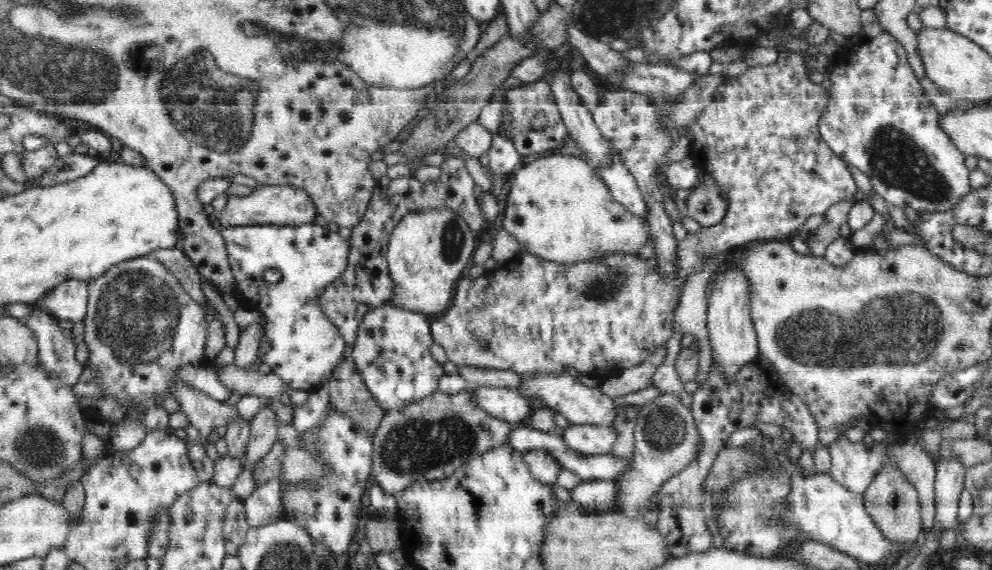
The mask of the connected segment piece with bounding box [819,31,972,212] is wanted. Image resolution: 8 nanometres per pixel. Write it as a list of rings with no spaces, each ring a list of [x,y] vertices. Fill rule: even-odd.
[[[884,31],[878,34],[876,38],[864,39],[864,44],[860,44],[860,48],[853,48],[852,52],[844,52],[844,56],[840,56],[840,63],[836,64],[836,68],[828,74],[833,83],[829,90],[828,106],[825,114],[820,118],[819,133],[822,140],[826,143],[836,156],[839,156],[844,162],[852,164],[853,167],[862,171],[872,182],[872,187],[876,194],[883,197],[887,203],[894,204],[904,208],[914,208],[917,211],[930,211],[930,212],[944,212],[952,210],[958,201],[966,197],[971,191],[970,187],[970,169],[965,164],[965,154],[960,152],[956,145],[952,142],[951,136],[942,131],[940,125],[940,113],[937,108],[930,104],[927,99],[926,91],[920,85],[920,79],[915,76],[912,67],[908,63],[908,56],[904,47],[892,36],[890,33]]]

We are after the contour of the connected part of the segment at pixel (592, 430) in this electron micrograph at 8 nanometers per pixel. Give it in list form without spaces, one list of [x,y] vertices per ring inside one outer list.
[[[571,424],[563,429],[562,438],[568,447],[581,455],[603,455],[610,453],[618,433],[608,425]]]

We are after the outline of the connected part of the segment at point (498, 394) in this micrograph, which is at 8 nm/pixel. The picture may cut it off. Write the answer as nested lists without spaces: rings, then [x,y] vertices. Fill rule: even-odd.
[[[480,386],[472,395],[486,413],[506,422],[517,424],[533,411],[532,402],[518,389]]]

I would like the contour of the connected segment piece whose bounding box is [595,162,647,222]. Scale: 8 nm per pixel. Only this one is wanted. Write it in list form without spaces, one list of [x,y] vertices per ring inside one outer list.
[[[613,163],[605,167],[596,167],[595,173],[608,186],[615,202],[623,204],[634,215],[640,215],[647,222],[646,200],[642,197],[637,181],[624,163]]]

